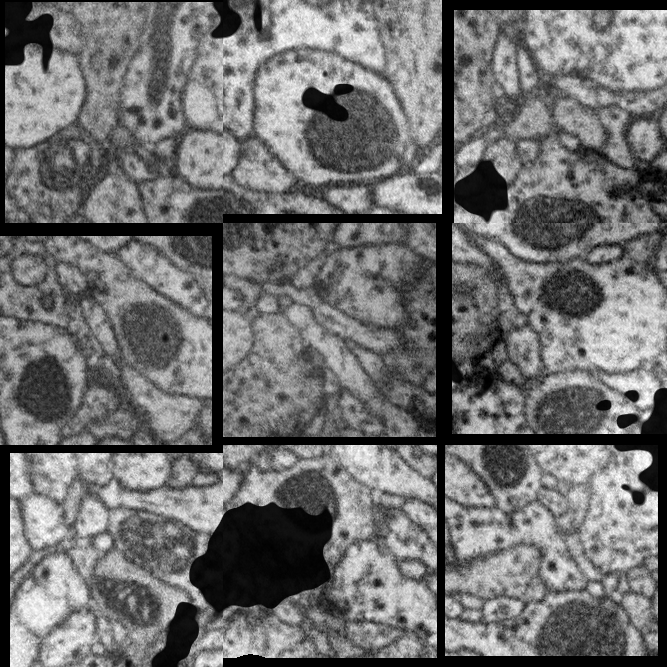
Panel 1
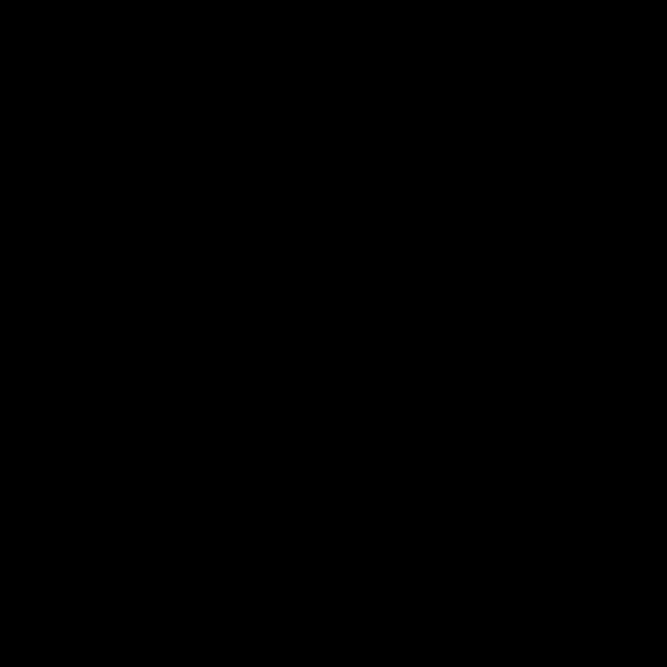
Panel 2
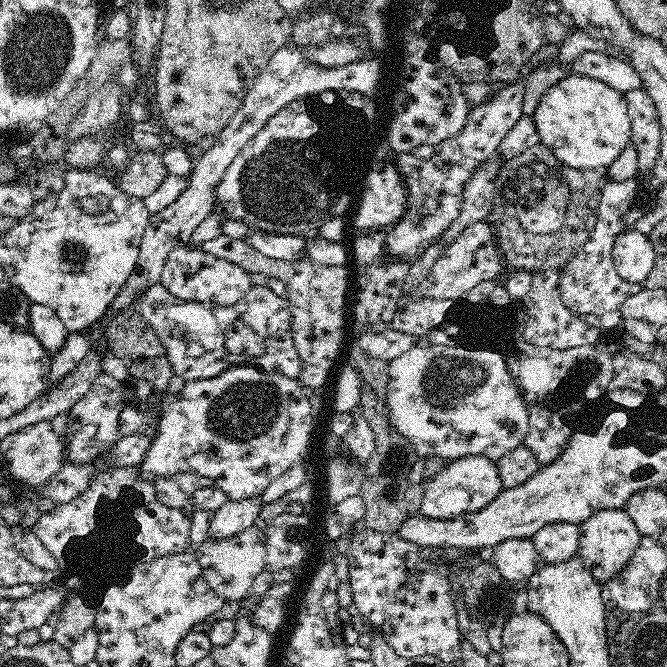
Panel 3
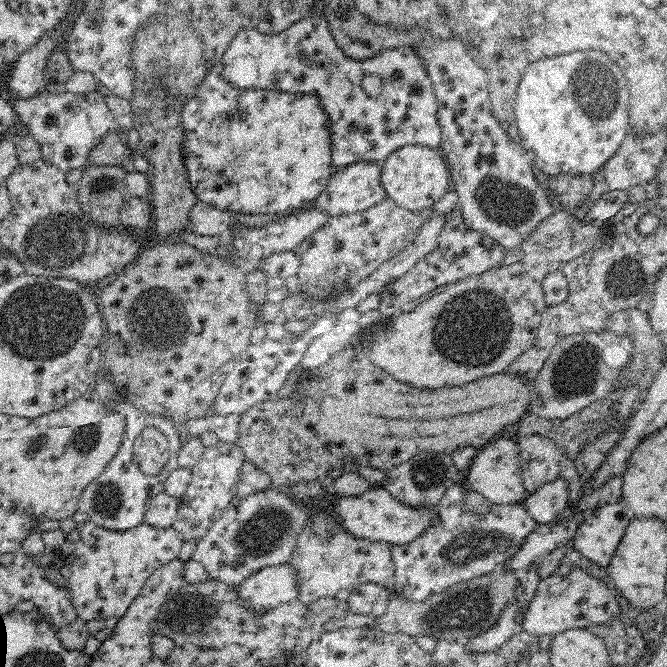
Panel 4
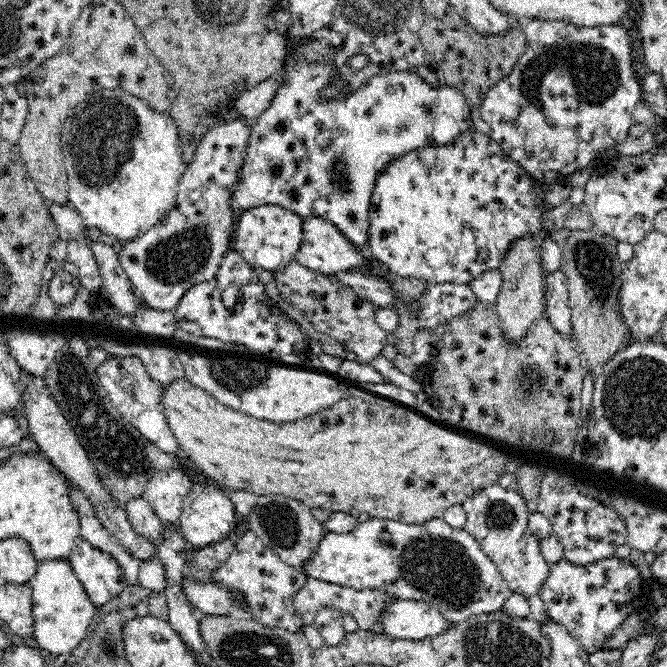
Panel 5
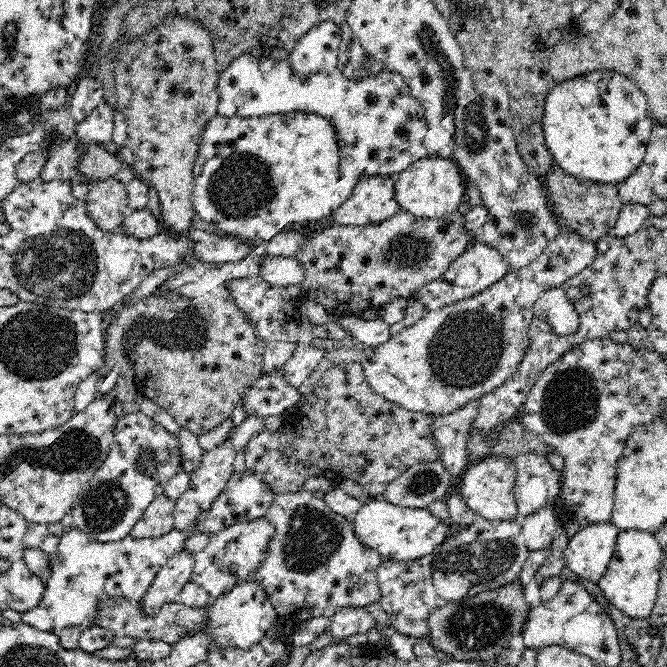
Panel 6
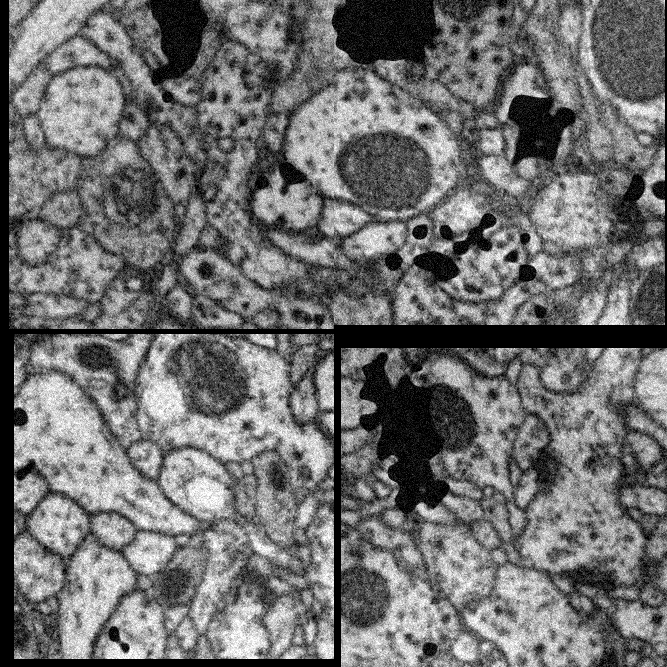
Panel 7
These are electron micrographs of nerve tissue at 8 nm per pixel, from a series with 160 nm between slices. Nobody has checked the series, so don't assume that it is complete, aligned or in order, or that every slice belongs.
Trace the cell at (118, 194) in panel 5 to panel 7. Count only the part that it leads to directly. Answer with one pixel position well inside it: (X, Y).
(80, 111)

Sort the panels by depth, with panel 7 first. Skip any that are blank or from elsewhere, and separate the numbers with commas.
7, 3, 1, 6, 4, 5

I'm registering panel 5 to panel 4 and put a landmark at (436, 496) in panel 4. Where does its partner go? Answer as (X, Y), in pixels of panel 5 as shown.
(270, 531)

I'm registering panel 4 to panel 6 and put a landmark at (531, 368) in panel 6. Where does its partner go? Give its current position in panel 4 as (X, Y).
(533, 346)

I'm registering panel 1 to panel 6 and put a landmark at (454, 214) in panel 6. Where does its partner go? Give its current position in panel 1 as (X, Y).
(177, 186)

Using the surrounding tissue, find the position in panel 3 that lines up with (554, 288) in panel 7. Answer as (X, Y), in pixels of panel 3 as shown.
(117, 298)

